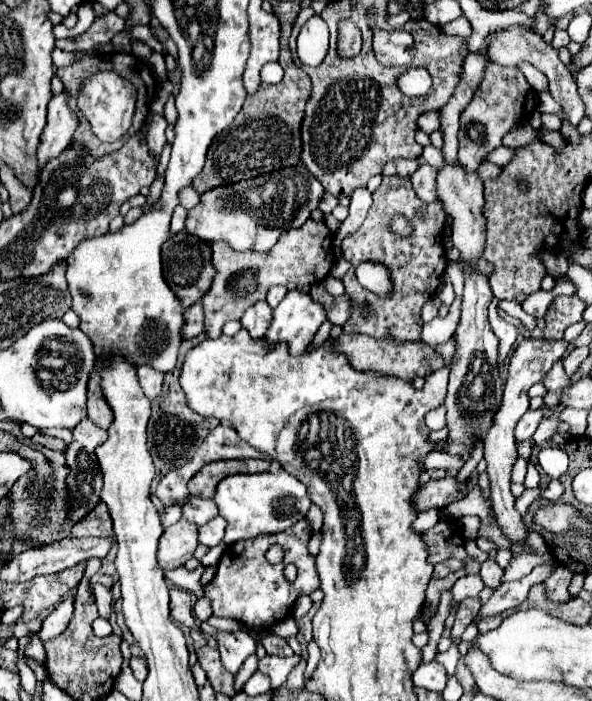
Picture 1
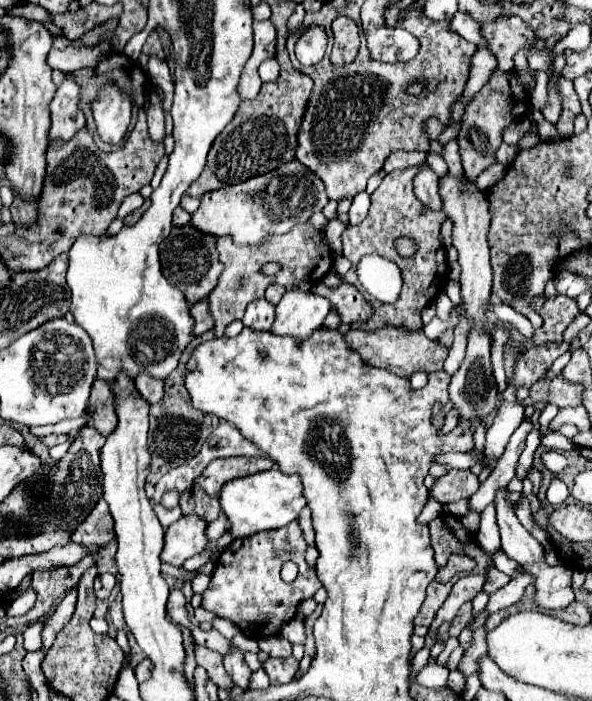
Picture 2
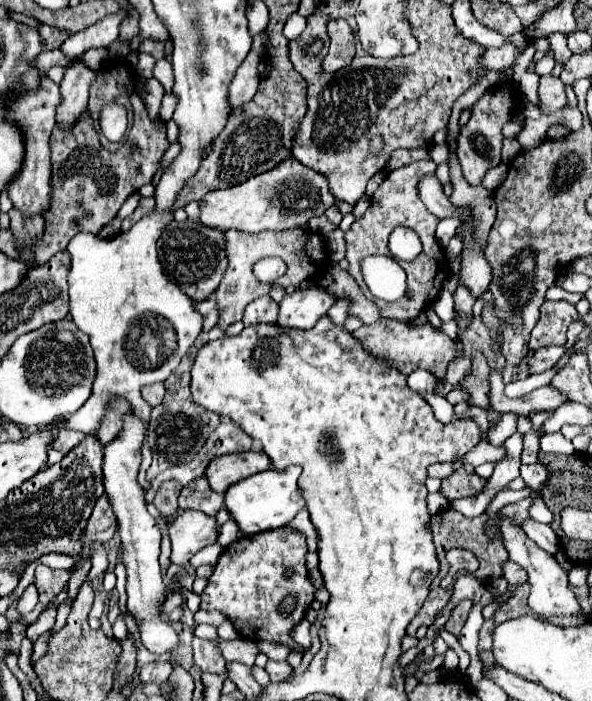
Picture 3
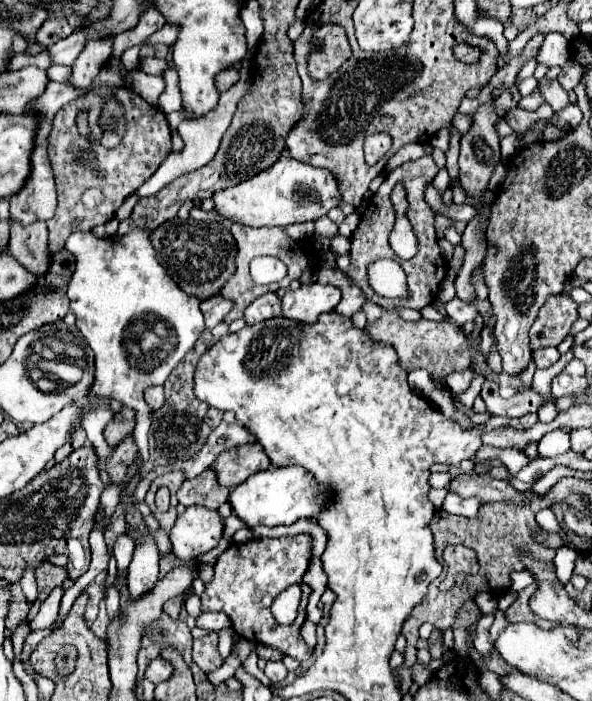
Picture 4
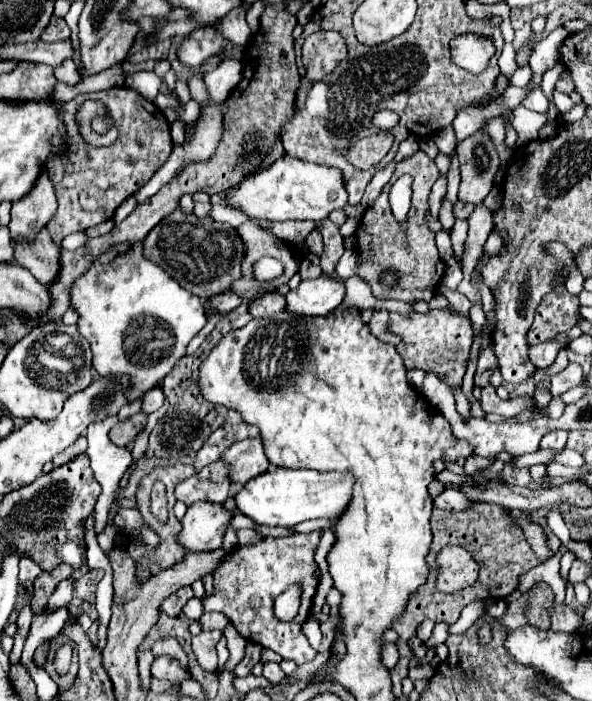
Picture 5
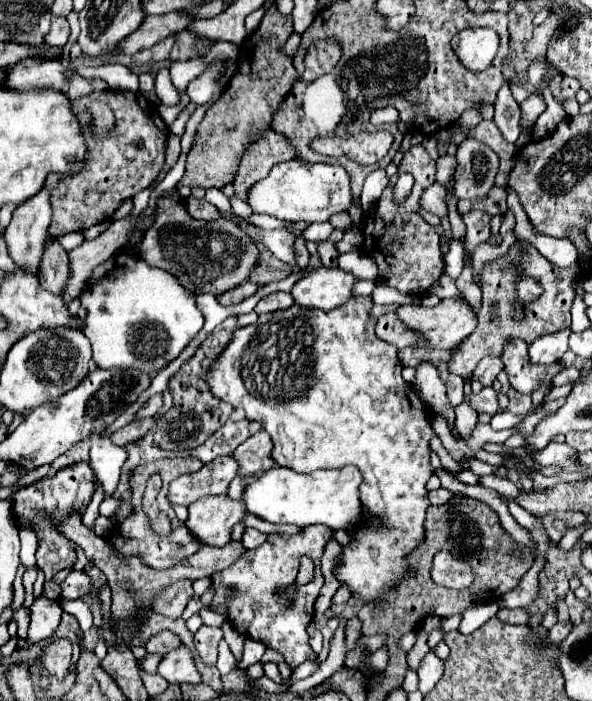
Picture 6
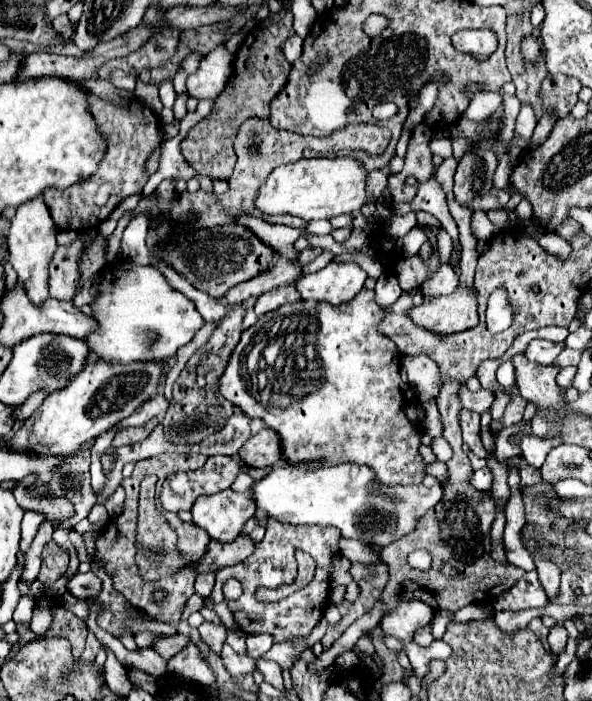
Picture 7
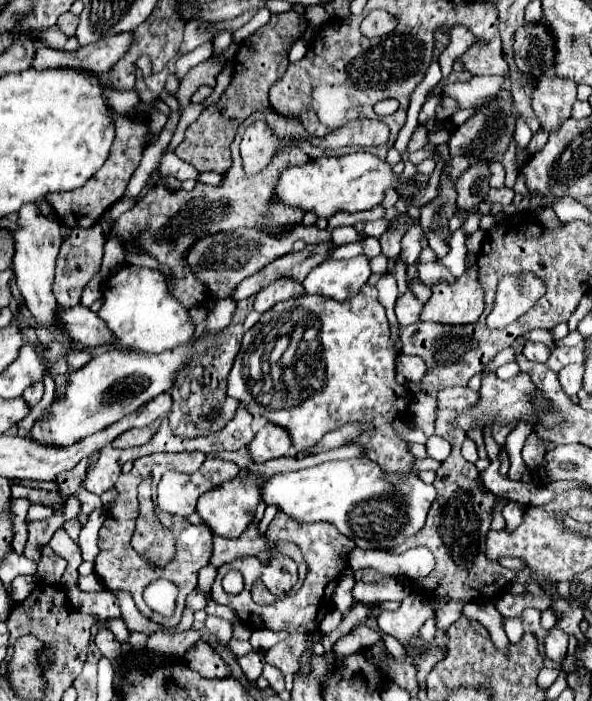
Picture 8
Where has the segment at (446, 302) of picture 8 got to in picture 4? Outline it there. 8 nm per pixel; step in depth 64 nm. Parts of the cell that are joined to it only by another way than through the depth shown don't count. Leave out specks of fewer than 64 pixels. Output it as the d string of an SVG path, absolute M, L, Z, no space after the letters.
M384 312L374 324L366 324L364 332L370 336L372 342L382 346L392 346L398 354L398 362L406 372L412 372L416 368L424 368L432 374L434 380L444 382L444 378L454 370L464 370L470 366L470 352L468 352L468 340L462 334L460 328L454 328L448 320L432 322L432 320L420 320L420 322L406 322L396 312Z

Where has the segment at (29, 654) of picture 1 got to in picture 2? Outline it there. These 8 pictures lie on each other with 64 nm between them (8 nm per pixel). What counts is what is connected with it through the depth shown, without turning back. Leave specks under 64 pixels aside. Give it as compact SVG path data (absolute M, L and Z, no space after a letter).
M32 624L32 626L24 632L24 648L26 648L26 652L42 650L40 632L42 632L42 624Z

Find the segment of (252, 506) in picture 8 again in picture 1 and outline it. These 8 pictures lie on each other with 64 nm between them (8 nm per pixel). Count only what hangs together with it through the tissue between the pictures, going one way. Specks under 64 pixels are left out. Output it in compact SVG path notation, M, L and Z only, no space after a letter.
M182 518L178 524L166 528L160 536L158 544L158 568L160 570L174 570L184 566L194 554L198 546L198 528L186 524Z

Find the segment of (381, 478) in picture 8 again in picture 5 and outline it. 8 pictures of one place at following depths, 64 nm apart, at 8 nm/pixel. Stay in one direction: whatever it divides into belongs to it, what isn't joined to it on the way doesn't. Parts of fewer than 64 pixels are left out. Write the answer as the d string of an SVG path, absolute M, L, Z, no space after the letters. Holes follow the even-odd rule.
M274 468L248 480L242 490L236 492L236 508L256 524L266 526L296 526L304 520L326 518L334 520L348 506L352 494L352 476L338 472L316 472L316 470L290 470ZM446 488L438 498L436 498L438 508L442 510L452 510L452 512L464 512L472 506L472 502L456 488Z

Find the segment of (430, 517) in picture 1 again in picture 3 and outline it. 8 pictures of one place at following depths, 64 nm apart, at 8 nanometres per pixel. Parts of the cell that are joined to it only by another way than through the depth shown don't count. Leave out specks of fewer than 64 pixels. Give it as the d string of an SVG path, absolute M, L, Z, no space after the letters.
M438 492L428 494L428 512L430 512L430 516L442 512L444 508L448 508L448 502L444 502L444 498Z

